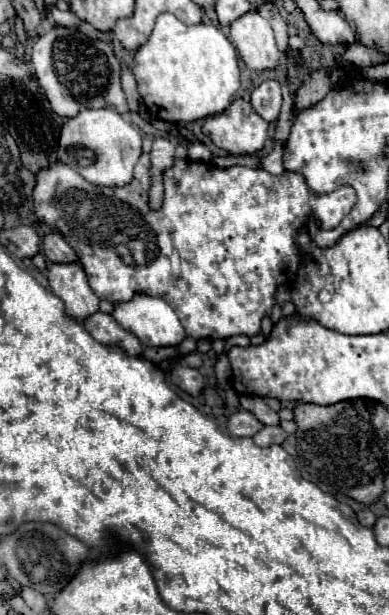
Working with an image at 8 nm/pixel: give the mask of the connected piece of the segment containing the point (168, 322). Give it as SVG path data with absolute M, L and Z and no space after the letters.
M137 294L133 300L117 304L113 318L133 332L143 346L179 346L185 338L175 310L163 298Z

